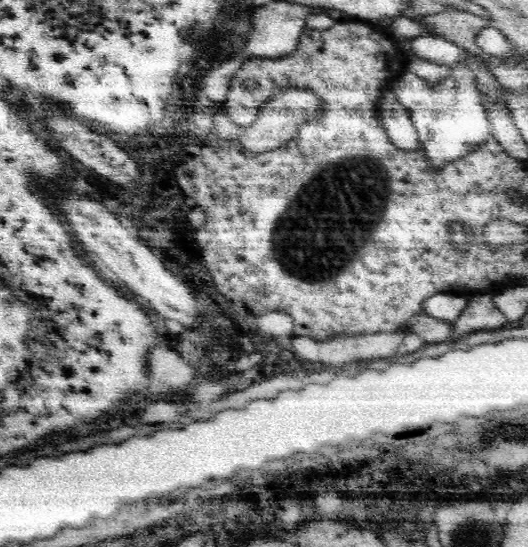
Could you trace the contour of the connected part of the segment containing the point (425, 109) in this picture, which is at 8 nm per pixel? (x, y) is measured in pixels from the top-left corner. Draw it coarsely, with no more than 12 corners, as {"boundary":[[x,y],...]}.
{"boundary":[[466,63],[430,87],[402,69],[389,85],[436,171],[495,143]]}

